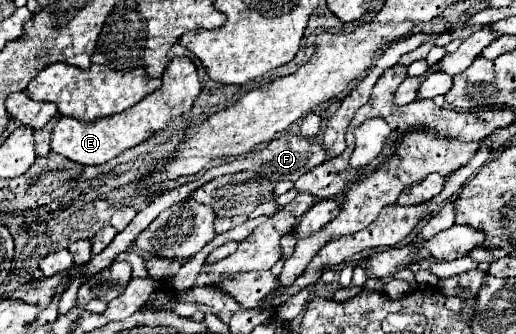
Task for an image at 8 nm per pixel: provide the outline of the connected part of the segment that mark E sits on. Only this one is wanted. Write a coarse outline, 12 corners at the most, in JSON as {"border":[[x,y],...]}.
{"border":[[174,58],[162,88],[132,108],[80,122],[62,116],[52,150],[104,164],[188,112],[196,66]]}

